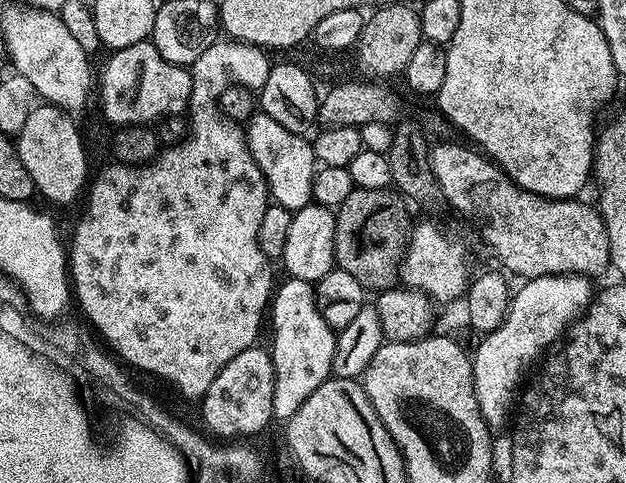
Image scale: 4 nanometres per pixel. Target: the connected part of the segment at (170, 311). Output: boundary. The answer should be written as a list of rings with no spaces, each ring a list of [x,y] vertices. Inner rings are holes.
[[[230,38],[216,39],[215,43],[197,58],[197,62],[189,65],[189,75],[192,80],[192,94],[189,105],[189,138],[185,138],[182,143],[168,147],[154,162],[144,166],[132,166],[111,162],[108,168],[103,168],[99,173],[94,173],[89,184],[89,191],[86,193],[87,209],[83,212],[83,217],[79,216],[77,223],[81,226],[81,236],[73,236],[77,242],[81,242],[81,248],[85,250],[85,260],[91,262],[101,262],[101,276],[109,278],[109,334],[113,334],[117,348],[128,360],[155,369],[165,376],[170,376],[173,382],[172,389],[179,391],[183,396],[202,396],[209,390],[213,378],[217,378],[219,371],[241,350],[252,347],[259,336],[259,327],[264,327],[265,313],[273,299],[273,283],[271,284],[272,261],[262,252],[258,245],[258,231],[261,225],[261,218],[265,217],[265,212],[269,205],[269,193],[267,183],[253,158],[253,154],[247,145],[247,138],[244,129],[236,121],[228,120],[219,110],[218,100],[226,88],[236,87],[237,82],[251,82],[247,80],[259,80],[266,82],[271,73],[273,63],[264,49],[243,44],[240,40]]]

